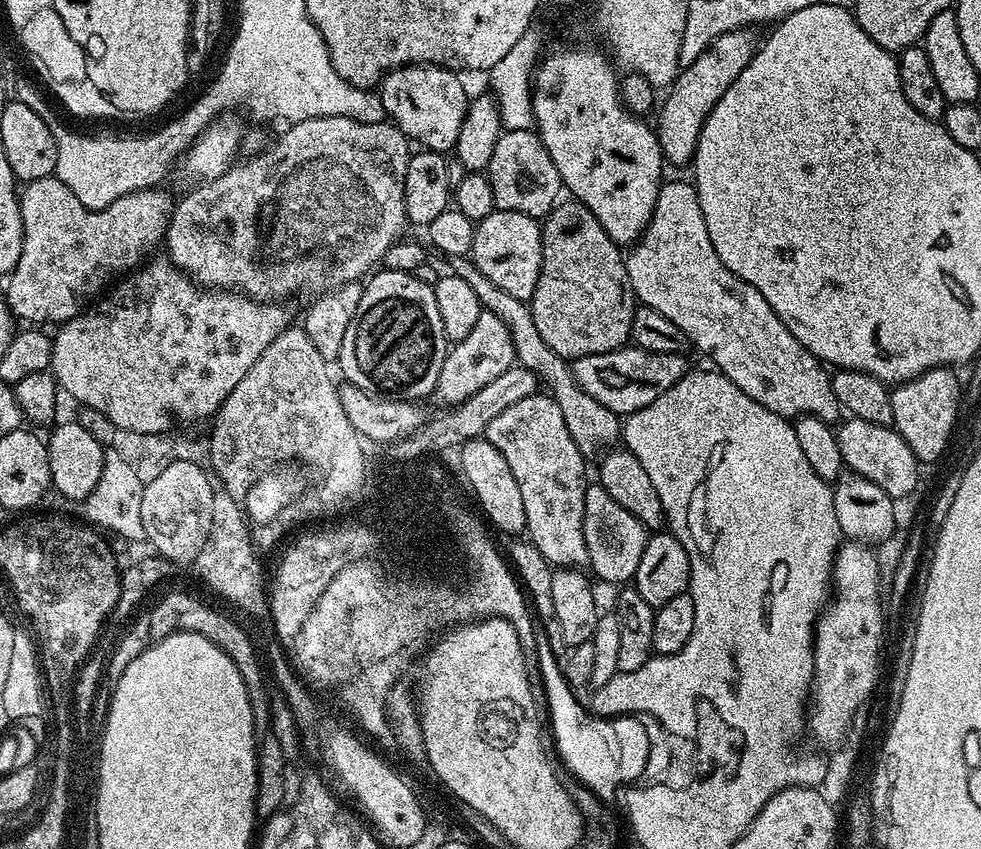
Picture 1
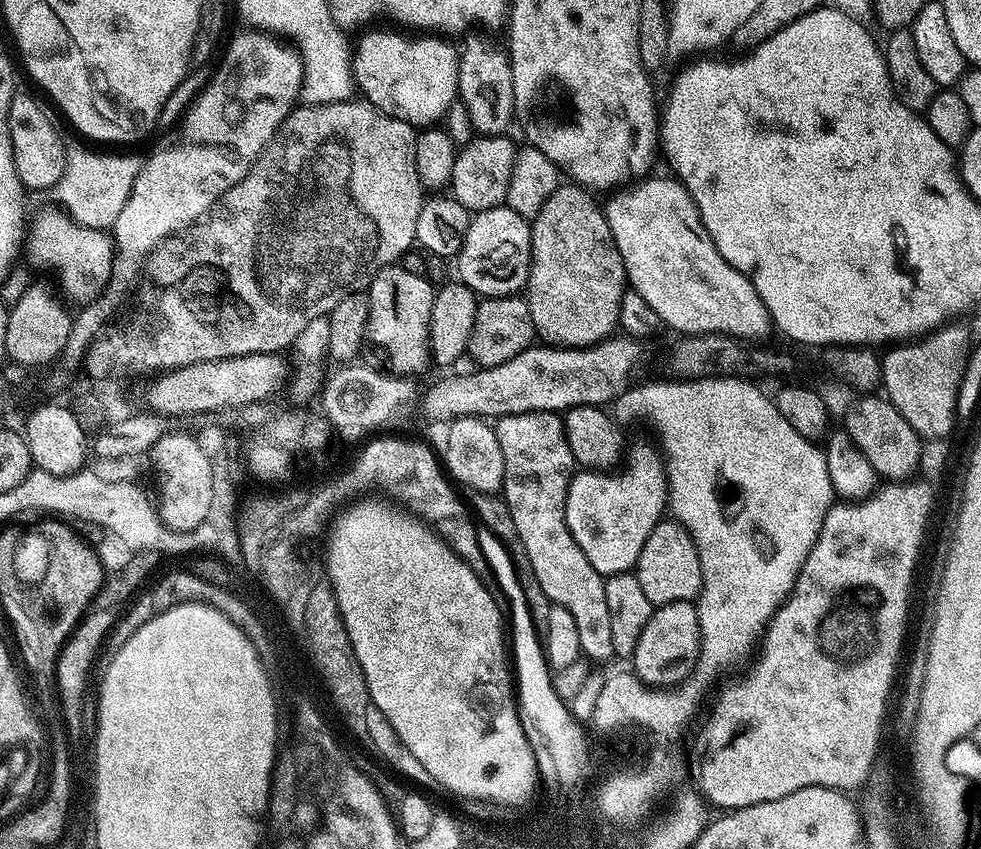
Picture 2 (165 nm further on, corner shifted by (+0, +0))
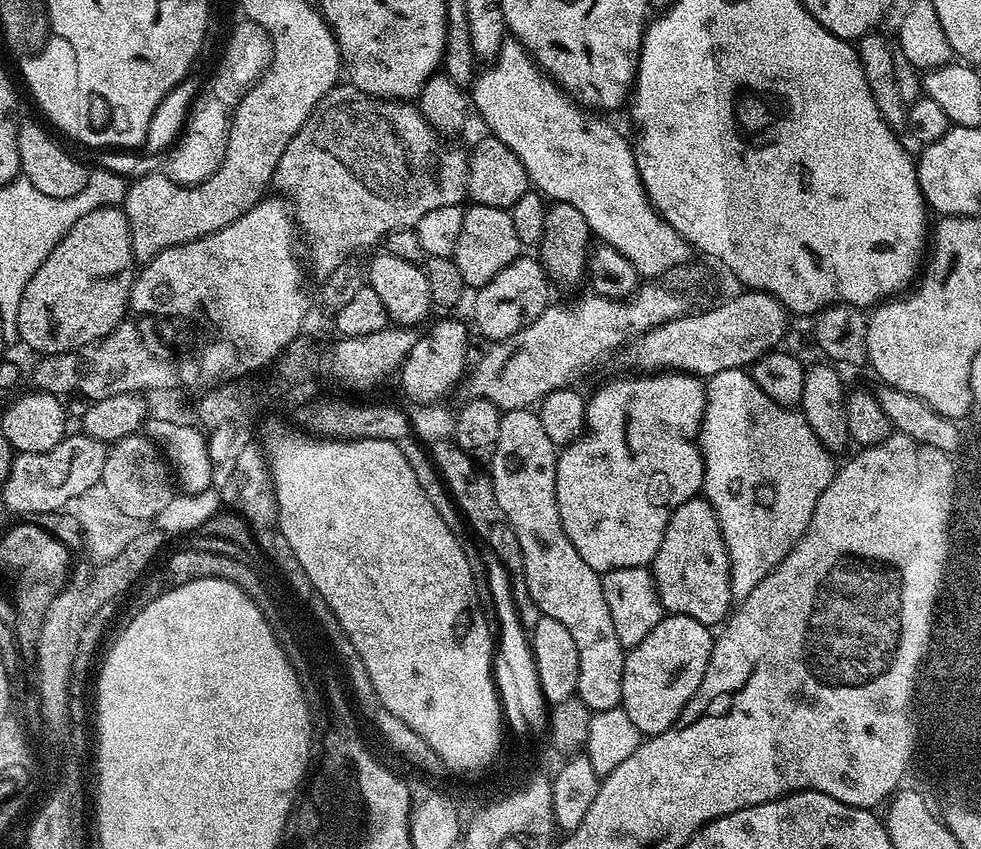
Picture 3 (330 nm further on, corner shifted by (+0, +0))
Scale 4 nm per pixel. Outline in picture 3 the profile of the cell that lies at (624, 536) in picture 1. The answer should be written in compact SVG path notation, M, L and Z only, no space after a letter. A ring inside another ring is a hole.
M657 372L655 374L628 374L625 380L608 380L593 396L589 395L586 400L586 414L584 415L584 430L580 433L573 444L565 444L559 449L556 457L556 497L558 498L558 514L562 518L562 530L566 530L566 538L570 538L570 542L574 546L574 550L578 550L578 555L582 557L582 562L586 562L586 566L590 566L598 573L606 573L610 570L622 570L623 568L642 568L651 565L654 554L658 554L658 546L662 546L662 538L666 534L666 526L670 522L670 518L674 514L674 510L678 510L678 506L682 506L682 502L694 499L695 496L701 495L704 486L704 459L700 453L700 427L704 421L704 407L706 406L706 384L701 377L689 376L687 372Z

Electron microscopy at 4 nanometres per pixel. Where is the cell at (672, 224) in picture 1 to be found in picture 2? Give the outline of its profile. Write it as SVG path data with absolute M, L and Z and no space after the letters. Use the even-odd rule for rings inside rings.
M644 178L631 186L613 191L609 195L613 196L609 198L608 204L603 205L610 234L614 234L618 254L622 254L624 274L631 291L642 294L646 306L650 306L650 310L658 314L661 325L668 327L669 324L679 334L723 334L751 341L767 337L764 335L768 328L770 332L773 322L768 317L762 298L758 298L758 290L754 290L751 279L745 273L734 270L734 266L730 266L730 262L726 262L726 258L718 254L718 246L714 246L698 214L698 206L683 184L675 178L652 179Z

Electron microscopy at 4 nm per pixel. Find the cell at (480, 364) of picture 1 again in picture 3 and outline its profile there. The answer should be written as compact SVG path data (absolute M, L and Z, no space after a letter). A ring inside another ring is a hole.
M522 254L506 270L498 270L490 282L486 282L484 287L475 293L476 305L472 308L472 316L476 319L476 328L488 339L488 342L505 340L518 330L530 326L538 314L542 314L550 306L548 300L548 284L550 277L544 271L543 264L539 259L528 257Z

